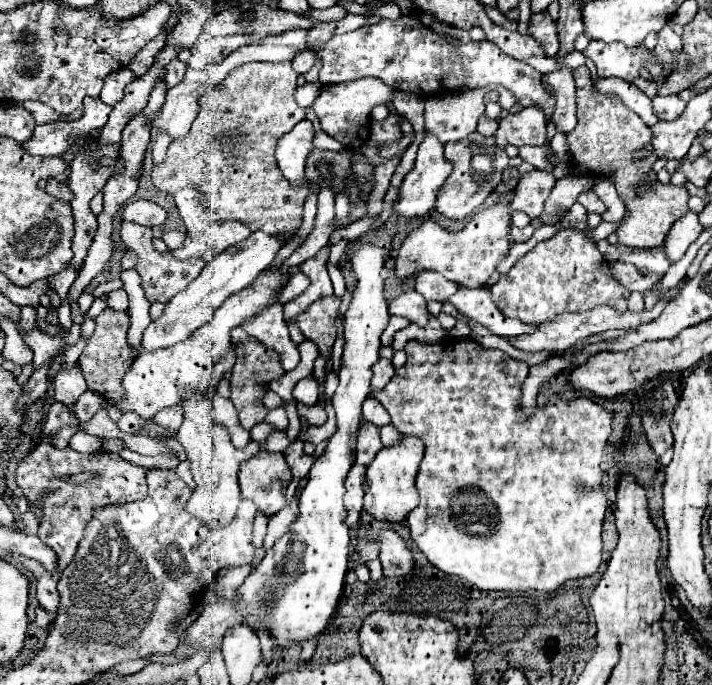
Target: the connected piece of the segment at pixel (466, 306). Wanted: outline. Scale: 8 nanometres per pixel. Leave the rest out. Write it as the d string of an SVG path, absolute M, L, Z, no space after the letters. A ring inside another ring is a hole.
M461 288L457 294L449 298L449 302L467 318L477 320L483 324L487 330L491 330L497 336L511 338L511 336L521 336L525 332L531 332L529 324L523 324L521 320L513 320L501 314L501 310L493 304L489 290L485 288Z

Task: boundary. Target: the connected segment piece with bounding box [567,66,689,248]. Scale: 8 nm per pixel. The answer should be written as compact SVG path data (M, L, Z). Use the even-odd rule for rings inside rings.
M587 66L573 70L573 80L577 86L577 126L567 134L569 148L573 152L575 174L593 172L599 176L611 176L617 186L619 198L629 204L629 216L621 222L617 236L619 244L629 248L657 248L665 242L665 236L675 220L687 212L687 190L683 186L659 184L655 182L655 172L651 172L651 162L657 158L649 156L645 160L633 160L633 152L651 142L649 126L617 96L599 94L591 86L591 74Z

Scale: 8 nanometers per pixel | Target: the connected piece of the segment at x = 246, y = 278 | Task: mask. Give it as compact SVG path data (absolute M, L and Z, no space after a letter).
M253 232L247 240L243 240L237 246L231 246L223 250L219 256L215 256L203 270L201 274L179 294L171 298L171 302L165 306L165 312L159 320L151 322L143 334L143 350L145 352L155 352L161 348L175 346L177 342L183 342L191 332L195 332L199 326L209 322L213 318L213 312L233 294L239 292L241 288L247 288L253 282L253 276L257 272L263 272L269 268L273 258L277 256L283 240L267 236L265 232Z

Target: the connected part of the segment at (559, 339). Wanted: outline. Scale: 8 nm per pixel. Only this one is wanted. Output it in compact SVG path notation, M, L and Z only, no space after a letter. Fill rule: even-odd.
M665 300L657 302L653 310L643 310L643 312L623 312L619 314L617 310L609 308L609 306L599 306L599 308L593 308L589 312L583 312L583 314L559 314L551 320L547 320L545 324L539 324L537 326L537 332L533 332L533 336L523 336L521 340L509 340L511 346L515 346L517 350L525 350L525 352L539 352L539 350L547 350L547 352L559 352L559 350L565 350L569 346L573 346L577 340L583 340L591 334L601 334L605 330L629 330L629 328L637 328L639 324L645 324L645 322L651 322L655 320L663 308L665 308Z

